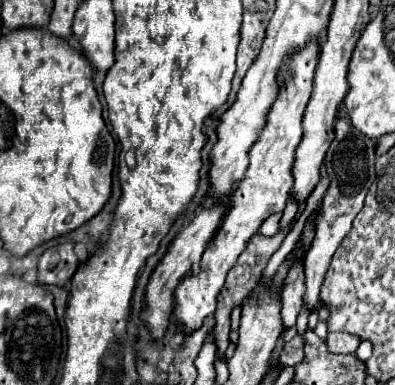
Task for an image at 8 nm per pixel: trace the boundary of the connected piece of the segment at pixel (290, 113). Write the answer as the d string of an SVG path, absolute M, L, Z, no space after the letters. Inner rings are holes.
M311 39L305 43L305 47L297 49L295 55L289 55L289 59L283 59L283 65L279 67L279 73L275 79L279 93L267 113L265 127L259 133L259 139L249 149L247 173L243 181L239 183L237 191L233 193L231 207L227 215L223 217L217 233L205 247L205 253L201 259L201 271L197 275L187 275L175 289L173 317L179 323L179 329L183 333L197 331L203 325L203 319L213 315L217 307L217 295L221 293L225 277L229 269L235 265L241 251L245 249L247 241L259 231L261 223L269 215L281 213L285 209L285 203L293 187L291 165L293 165L299 139L303 137L301 121L303 121L303 111L313 91L313 73L317 67L317 57L319 57L319 43Z

